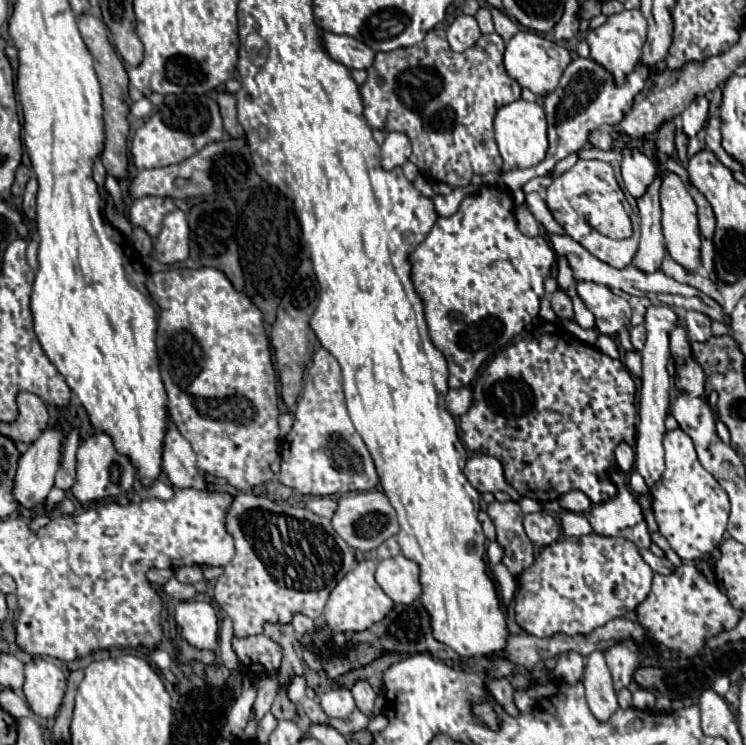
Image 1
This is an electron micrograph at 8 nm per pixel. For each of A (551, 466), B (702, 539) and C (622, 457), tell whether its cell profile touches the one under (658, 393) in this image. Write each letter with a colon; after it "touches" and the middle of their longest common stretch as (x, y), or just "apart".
A: touches (636, 427)
B: touches (664, 460)
C: touches (634, 458)

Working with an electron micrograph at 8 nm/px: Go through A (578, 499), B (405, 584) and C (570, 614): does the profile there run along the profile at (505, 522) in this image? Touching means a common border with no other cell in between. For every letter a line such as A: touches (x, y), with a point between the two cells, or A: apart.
A: apart
B: apart
C: touches (528, 567)

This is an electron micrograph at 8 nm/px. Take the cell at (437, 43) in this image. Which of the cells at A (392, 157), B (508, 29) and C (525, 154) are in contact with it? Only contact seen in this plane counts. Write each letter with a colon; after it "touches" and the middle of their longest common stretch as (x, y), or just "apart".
A: touches (407, 137)
B: touches (500, 36)
C: touches (494, 132)

